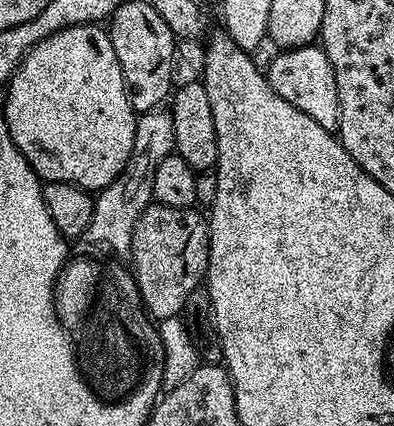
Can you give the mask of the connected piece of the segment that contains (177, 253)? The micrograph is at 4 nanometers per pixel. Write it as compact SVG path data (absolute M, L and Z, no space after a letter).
M153 202L134 226L130 253L130 261L132 260L133 264L131 267L134 269L144 310L153 321L159 322L171 316L180 316L186 306L186 298L190 298L193 290L201 287L205 279L208 270L208 220L200 217L196 211L195 207L175 208Z

